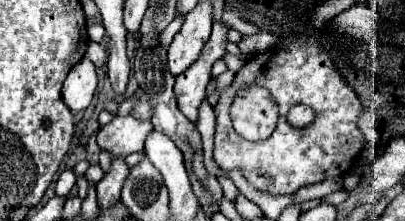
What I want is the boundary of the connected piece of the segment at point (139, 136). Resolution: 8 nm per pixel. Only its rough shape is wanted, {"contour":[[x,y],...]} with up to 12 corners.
{"contour":[[133,114],[99,128],[97,144],[115,154],[143,150],[153,126]]}

